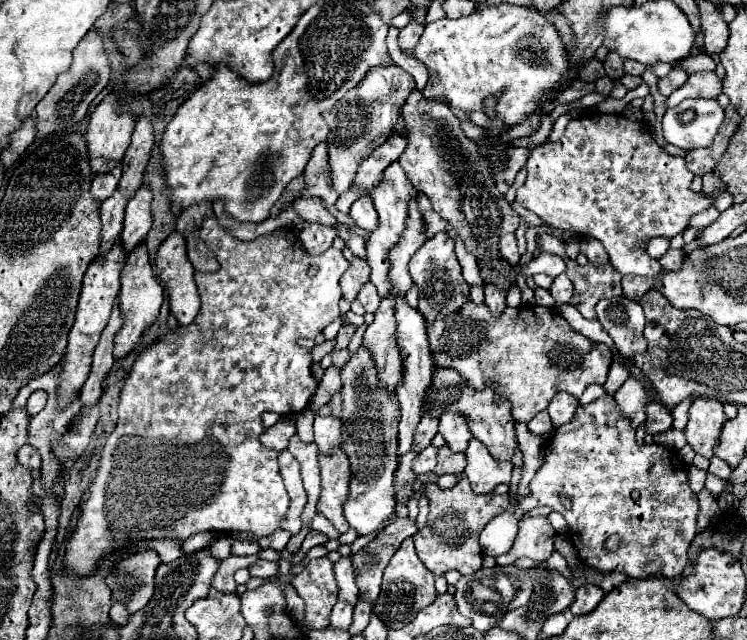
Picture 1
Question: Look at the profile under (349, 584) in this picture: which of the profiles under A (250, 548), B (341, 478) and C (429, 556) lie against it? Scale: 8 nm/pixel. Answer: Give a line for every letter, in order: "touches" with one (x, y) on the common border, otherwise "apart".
A: apart
B: apart
C: apart

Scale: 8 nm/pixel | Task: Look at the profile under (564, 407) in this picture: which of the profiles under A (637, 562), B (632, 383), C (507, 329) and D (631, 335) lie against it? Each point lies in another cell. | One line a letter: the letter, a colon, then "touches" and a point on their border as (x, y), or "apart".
A: touches (568, 420)
B: apart
C: touches (558, 392)
D: apart

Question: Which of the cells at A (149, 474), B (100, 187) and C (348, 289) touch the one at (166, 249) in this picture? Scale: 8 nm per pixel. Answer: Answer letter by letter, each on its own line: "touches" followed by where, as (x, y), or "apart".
A: touches (200, 301)
B: apart
C: apart

